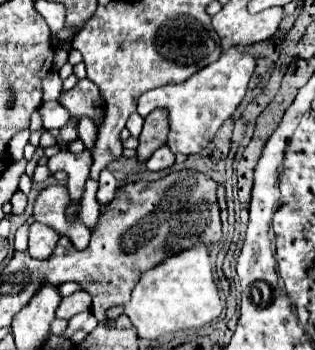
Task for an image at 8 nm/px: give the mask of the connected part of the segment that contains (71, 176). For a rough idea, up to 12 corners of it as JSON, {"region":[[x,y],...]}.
{"region":[[62,151],[48,159],[50,173],[68,173],[72,213],[84,195],[90,153]]}

